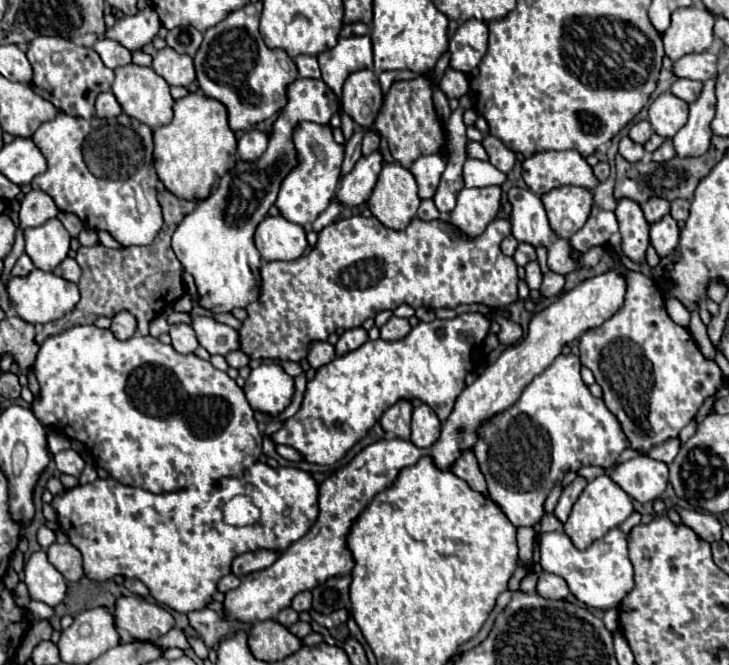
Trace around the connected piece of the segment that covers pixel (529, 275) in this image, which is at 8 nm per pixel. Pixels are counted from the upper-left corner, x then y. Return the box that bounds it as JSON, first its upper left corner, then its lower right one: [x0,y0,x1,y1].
[525,260,543,288]

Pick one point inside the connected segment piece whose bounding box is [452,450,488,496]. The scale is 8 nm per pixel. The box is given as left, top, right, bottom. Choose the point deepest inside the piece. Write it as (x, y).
(465, 467)

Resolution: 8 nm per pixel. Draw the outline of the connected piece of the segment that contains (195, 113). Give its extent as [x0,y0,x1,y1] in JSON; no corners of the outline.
[154,92,236,198]

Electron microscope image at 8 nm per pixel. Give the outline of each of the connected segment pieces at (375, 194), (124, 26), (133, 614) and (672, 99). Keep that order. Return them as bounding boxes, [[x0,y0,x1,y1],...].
[[368,164,420,230],[104,6,160,50],[114,596,174,640],[650,92,688,138]]

